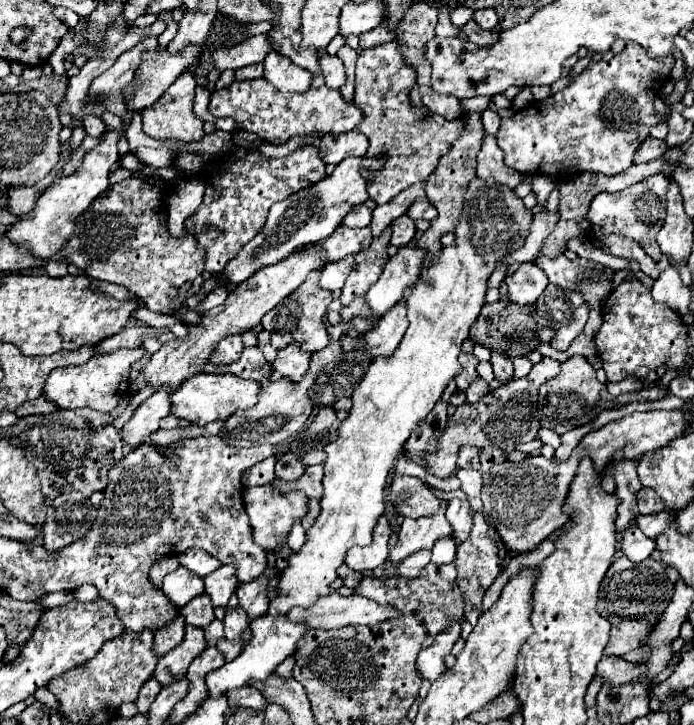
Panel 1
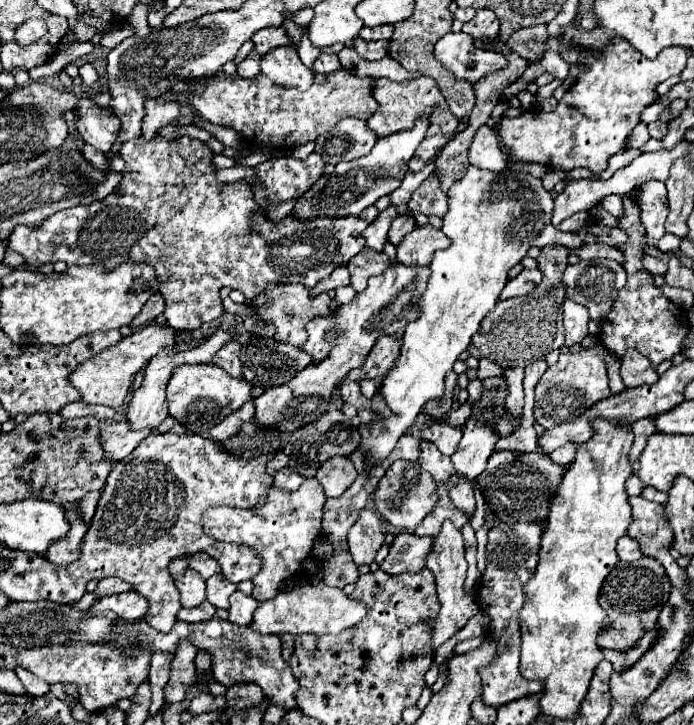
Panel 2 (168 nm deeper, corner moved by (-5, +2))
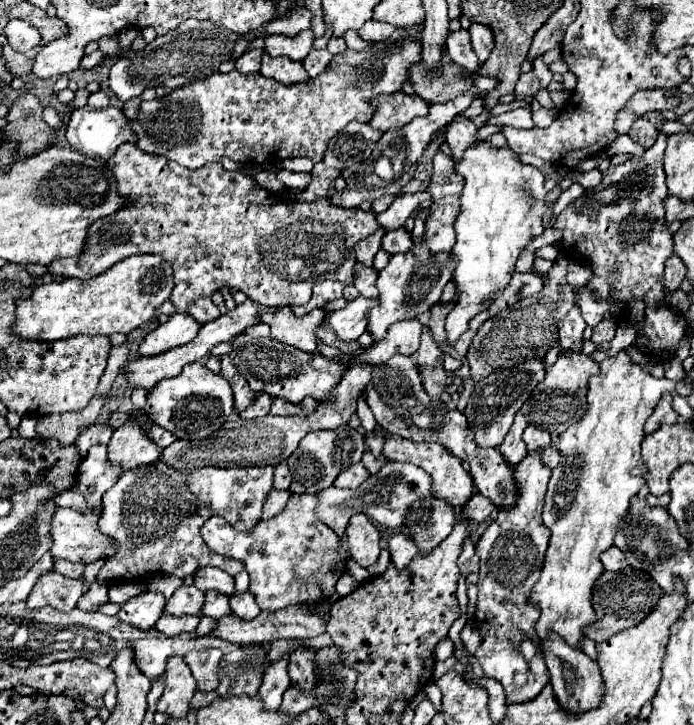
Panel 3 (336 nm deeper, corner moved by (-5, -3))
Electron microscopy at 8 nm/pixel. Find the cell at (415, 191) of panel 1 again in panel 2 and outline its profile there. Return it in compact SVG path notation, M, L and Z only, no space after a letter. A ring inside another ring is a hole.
M388 206L384 212L378 214L378 218L376 218L376 220L364 230L364 234L362 234L368 248L372 248L372 250L376 250L376 252L382 250L382 246L384 246L386 240L388 240L386 234L388 234L390 222L392 222L396 216L398 216L398 212L396 212L394 206Z

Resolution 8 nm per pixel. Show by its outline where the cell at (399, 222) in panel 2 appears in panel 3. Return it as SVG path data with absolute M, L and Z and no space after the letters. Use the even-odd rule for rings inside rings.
M400 227L400 229L396 229L396 231L386 231L386 235L384 235L384 239L382 239L382 249L392 249L392 251L386 251L386 253L390 253L390 255L394 255L394 253L404 253L404 251L410 251L412 247L414 247L414 241L412 241L412 235L404 229L404 227Z

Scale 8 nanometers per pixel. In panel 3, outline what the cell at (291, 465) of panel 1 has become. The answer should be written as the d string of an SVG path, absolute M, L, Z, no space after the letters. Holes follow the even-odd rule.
M272 489L268 493L268 499L262 507L262 519L270 519L274 515L278 515L284 507L286 507L286 501L290 497L290 491L282 491L282 489Z

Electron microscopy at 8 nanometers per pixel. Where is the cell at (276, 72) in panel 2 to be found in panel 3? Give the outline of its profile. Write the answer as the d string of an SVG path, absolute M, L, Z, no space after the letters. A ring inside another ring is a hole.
M264 53L262 57L262 69L260 73L264 77L276 79L282 85L294 85L294 83L306 83L310 77L306 75L306 69L300 61L292 61L286 57L270 57Z

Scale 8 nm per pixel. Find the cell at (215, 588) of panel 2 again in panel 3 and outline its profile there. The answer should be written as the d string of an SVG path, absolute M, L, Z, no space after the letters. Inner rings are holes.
M206 591L206 603L202 607L202 615L220 619L222 615L228 615L230 607L228 607L228 595L222 595L218 591Z

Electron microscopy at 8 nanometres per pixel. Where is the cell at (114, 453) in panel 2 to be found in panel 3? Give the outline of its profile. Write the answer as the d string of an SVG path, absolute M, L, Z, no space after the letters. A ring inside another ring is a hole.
M98 443L88 449L86 459L80 465L78 475L78 493L82 493L90 507L98 509L102 495L118 481L120 471L114 463L106 463L106 445Z

